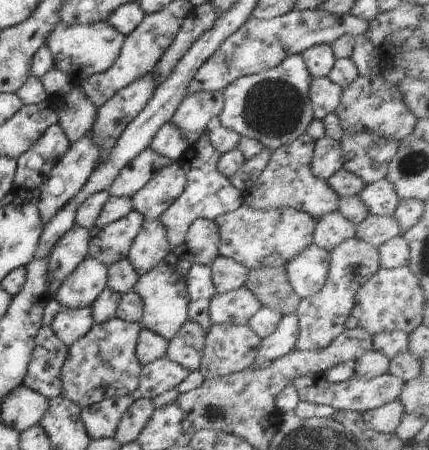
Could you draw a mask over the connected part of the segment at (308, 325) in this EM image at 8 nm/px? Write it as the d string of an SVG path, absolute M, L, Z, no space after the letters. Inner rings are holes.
M351 238L329 252L329 271L325 285L312 297L301 300L296 314L299 320L299 337L296 350L308 352L326 348L346 329L345 321L351 315L356 293L373 277L381 266L376 248L359 238Z

